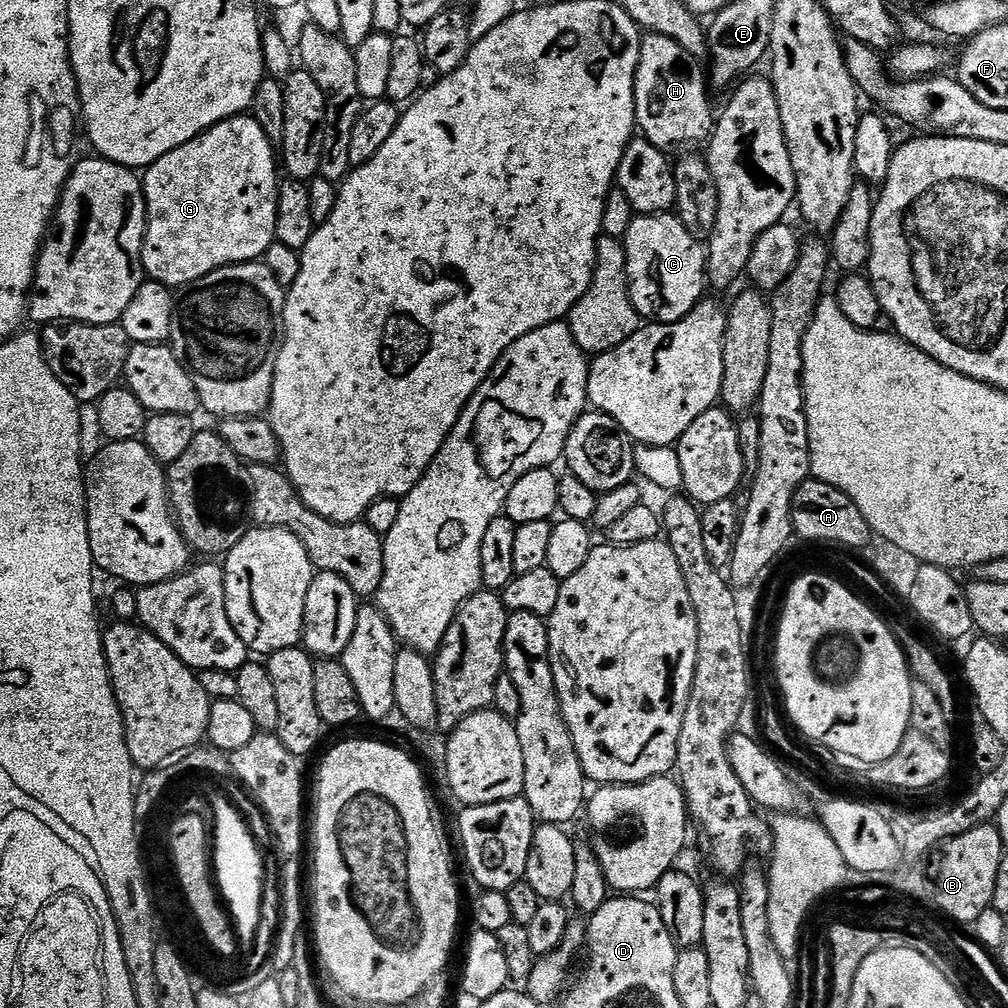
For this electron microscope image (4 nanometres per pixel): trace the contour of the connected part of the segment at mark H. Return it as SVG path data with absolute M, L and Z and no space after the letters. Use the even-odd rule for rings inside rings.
M648 34L641 39L636 67L636 122L643 139L671 150L679 144L703 145L711 137L714 112L712 116L712 104L708 101L710 84L700 64L697 57L670 38Z

